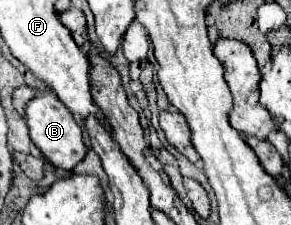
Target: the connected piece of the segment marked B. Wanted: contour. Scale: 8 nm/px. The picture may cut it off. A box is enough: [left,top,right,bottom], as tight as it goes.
[26,90,88,172]

